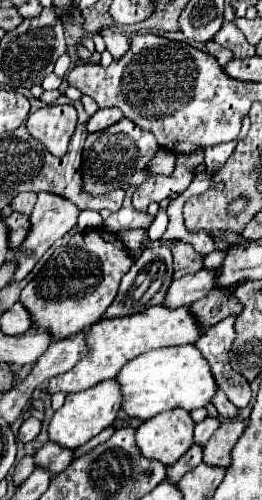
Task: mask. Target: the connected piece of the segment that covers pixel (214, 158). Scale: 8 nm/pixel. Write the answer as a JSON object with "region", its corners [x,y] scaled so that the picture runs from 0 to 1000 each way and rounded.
{"region":[[[851,284],[851,288],[828,288],[828,292],[775,296],[790,340],[798,340],[805,348],[821,348],[821,344],[859,328],[859,320],[882,312],[889,296],[897,296],[897,288],[889,288],[889,284]]]}

